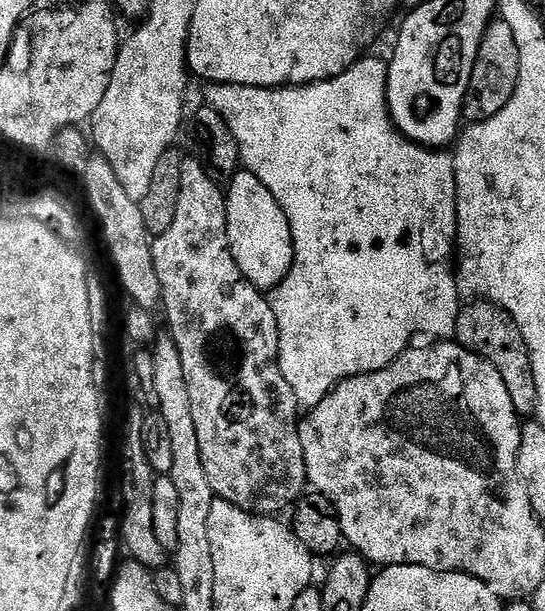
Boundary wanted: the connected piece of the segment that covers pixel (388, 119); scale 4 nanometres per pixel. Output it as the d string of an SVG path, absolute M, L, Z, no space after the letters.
M362 56L352 68L343 71L339 76L329 78L326 82L313 82L310 86L283 86L268 90L258 86L236 86L214 82L204 87L206 89L204 101L215 112L219 112L219 116L223 116L227 128L231 128L231 136L235 136L241 166L258 178L263 188L271 192L271 196L275 196L279 208L283 208L283 216L287 216L287 224L291 224L293 237L291 272L287 272L284 280L268 291L267 297L275 312L275 320L279 324L277 363L287 384L291 384L291 392L295 392L298 407L306 411L314 410L332 392L333 387L338 386L343 380L387 368L404 350L410 349L414 341L412 338L416 334L430 334L430 339L433 340L452 339L457 333L457 321L463 305L461 294L457 291L455 273L457 185L453 154L441 148L417 146L411 139L403 137L397 131L387 104L388 61L384 57L382 59L369 57Z

